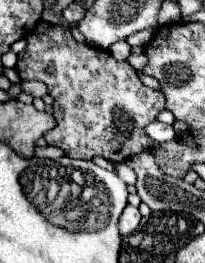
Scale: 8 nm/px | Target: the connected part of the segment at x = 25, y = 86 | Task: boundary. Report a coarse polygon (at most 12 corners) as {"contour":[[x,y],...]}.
{"contour":[[21,80],[21,91],[31,97],[48,94],[41,81]]}

